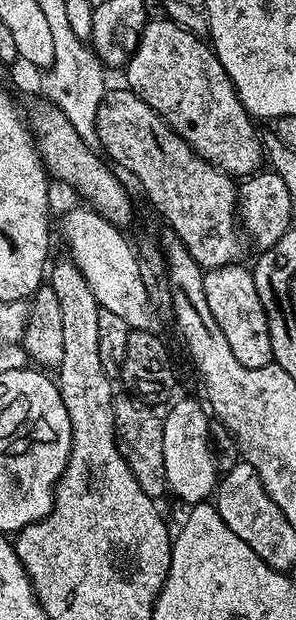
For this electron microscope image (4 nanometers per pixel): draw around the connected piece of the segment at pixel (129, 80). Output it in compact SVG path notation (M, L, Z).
M168 19L160 20L150 20L141 32L137 49L129 56L129 63L123 69L124 84L132 93L139 95L147 107L154 109L205 161L212 161L218 169L237 179L258 172L263 165L259 129L253 126L256 125L254 118L243 107L227 71L223 71L223 63L219 63L212 48L198 34L189 33Z

